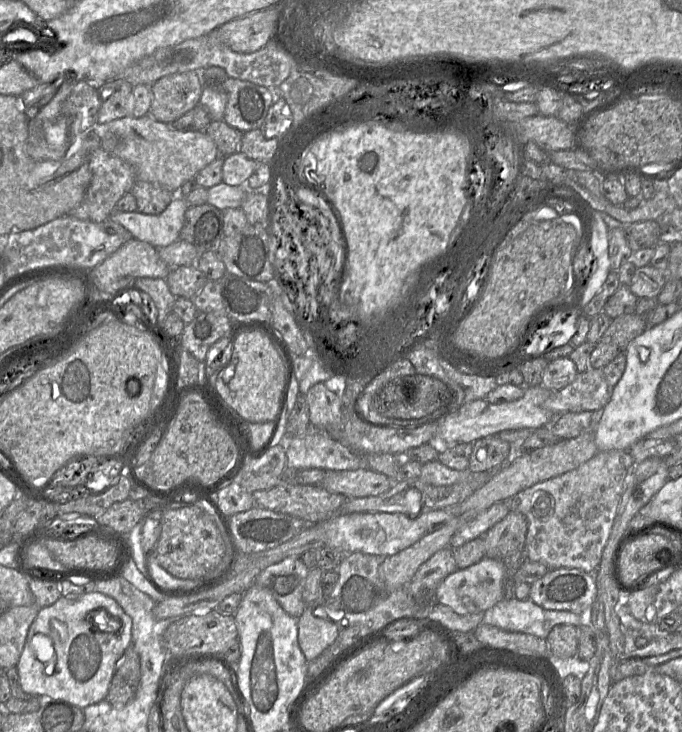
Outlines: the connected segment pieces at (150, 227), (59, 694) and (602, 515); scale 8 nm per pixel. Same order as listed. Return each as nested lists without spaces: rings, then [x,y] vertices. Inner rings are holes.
[[[174,196],[167,208],[158,215],[113,211],[110,219],[128,230],[133,239],[147,242],[155,248],[169,246],[180,237],[188,209],[184,198]]]
[[[93,591],[78,596],[60,596],[52,605],[41,607],[33,621],[23,652],[17,664],[22,689],[29,694],[48,696],[62,700],[81,709],[106,699],[109,687],[124,654],[132,645],[132,620],[122,607],[111,597]],[[104,611],[119,618],[116,632],[98,631],[90,621],[103,622]]]
[[[627,450],[597,452],[578,468],[537,483],[513,496],[508,501],[510,509],[521,513],[526,518],[528,525],[524,544],[524,560],[543,563],[550,570],[579,569],[593,574],[595,578],[595,571],[608,542],[624,485],[634,467],[634,460]]]

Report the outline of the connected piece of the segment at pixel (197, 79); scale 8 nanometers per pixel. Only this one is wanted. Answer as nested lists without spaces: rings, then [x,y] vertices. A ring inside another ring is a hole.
[[[188,71],[164,76],[151,85],[149,115],[172,124],[199,104],[205,80],[200,72]]]

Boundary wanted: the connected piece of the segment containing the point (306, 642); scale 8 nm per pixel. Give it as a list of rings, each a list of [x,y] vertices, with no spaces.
[[[307,605],[297,621],[298,643],[308,662],[321,655],[338,637],[338,626],[327,617],[315,615]]]

